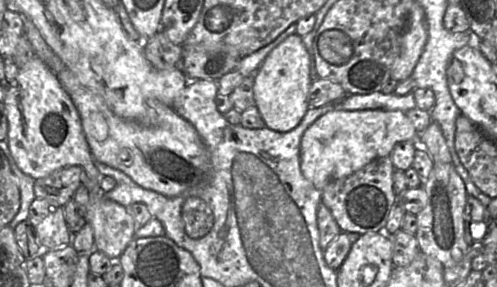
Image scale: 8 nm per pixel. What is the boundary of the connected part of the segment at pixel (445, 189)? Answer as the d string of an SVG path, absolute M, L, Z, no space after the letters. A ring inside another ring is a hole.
M451 162L435 163L427 181L420 186L426 193L426 203L416 215L415 237L419 250L441 262L444 268L453 267L462 260L470 248L464 237L464 210L468 199L465 184Z

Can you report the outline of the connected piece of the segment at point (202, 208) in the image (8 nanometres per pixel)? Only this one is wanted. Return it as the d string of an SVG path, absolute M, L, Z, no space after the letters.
M191 196L184 201L181 217L185 233L193 239L204 237L213 225L210 206L198 196Z

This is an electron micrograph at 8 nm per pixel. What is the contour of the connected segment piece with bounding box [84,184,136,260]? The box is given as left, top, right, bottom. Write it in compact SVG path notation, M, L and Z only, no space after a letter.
M99 184L89 193L84 219L93 229L95 249L112 260L118 260L135 238L136 226L128 208L105 198Z

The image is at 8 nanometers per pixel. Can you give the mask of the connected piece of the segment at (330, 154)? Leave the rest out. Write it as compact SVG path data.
M400 110L329 111L303 133L300 169L303 176L322 191L331 181L353 174L374 159L389 156L398 142L417 139L417 130Z

